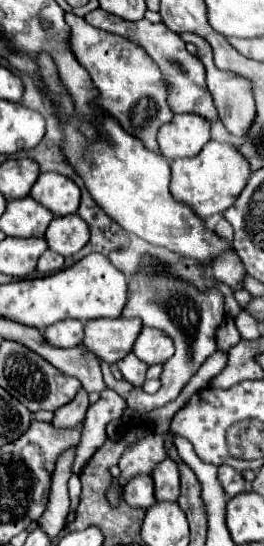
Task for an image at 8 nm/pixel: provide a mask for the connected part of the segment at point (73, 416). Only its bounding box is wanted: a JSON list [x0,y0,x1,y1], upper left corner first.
[53,388,89,428]

